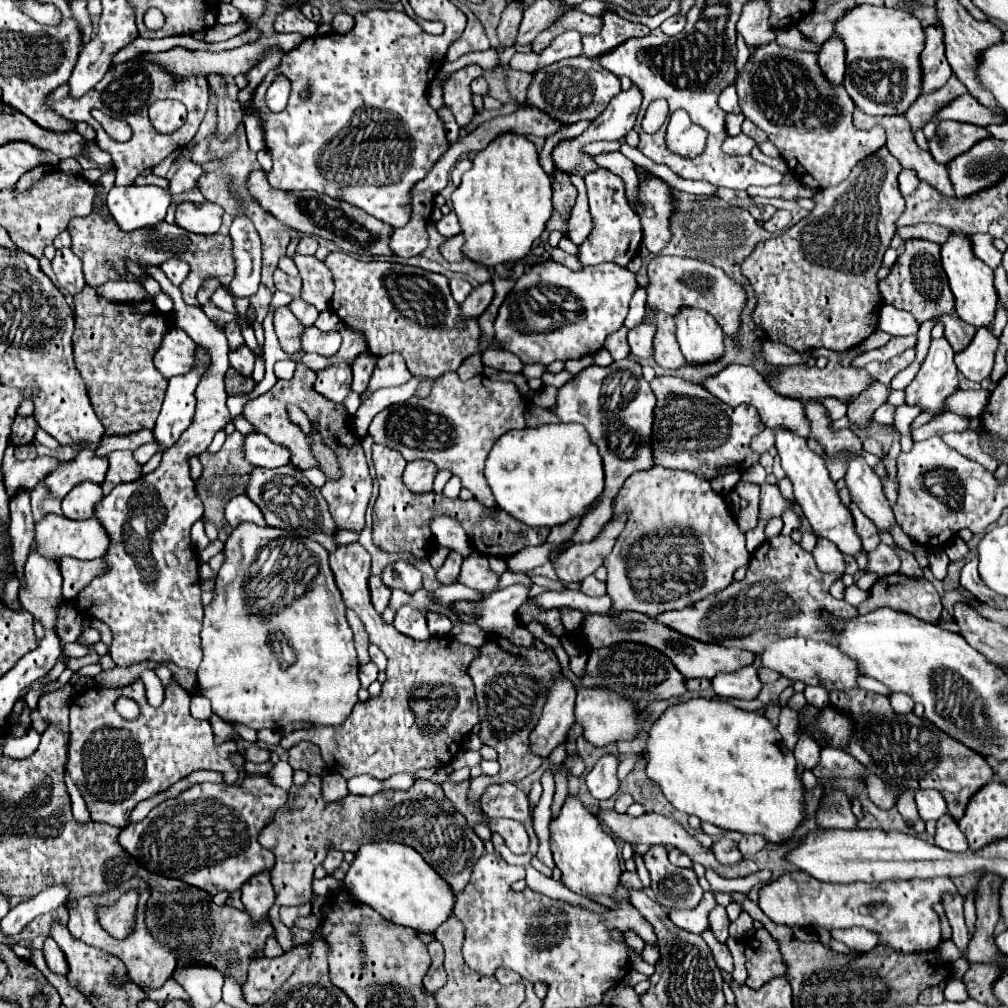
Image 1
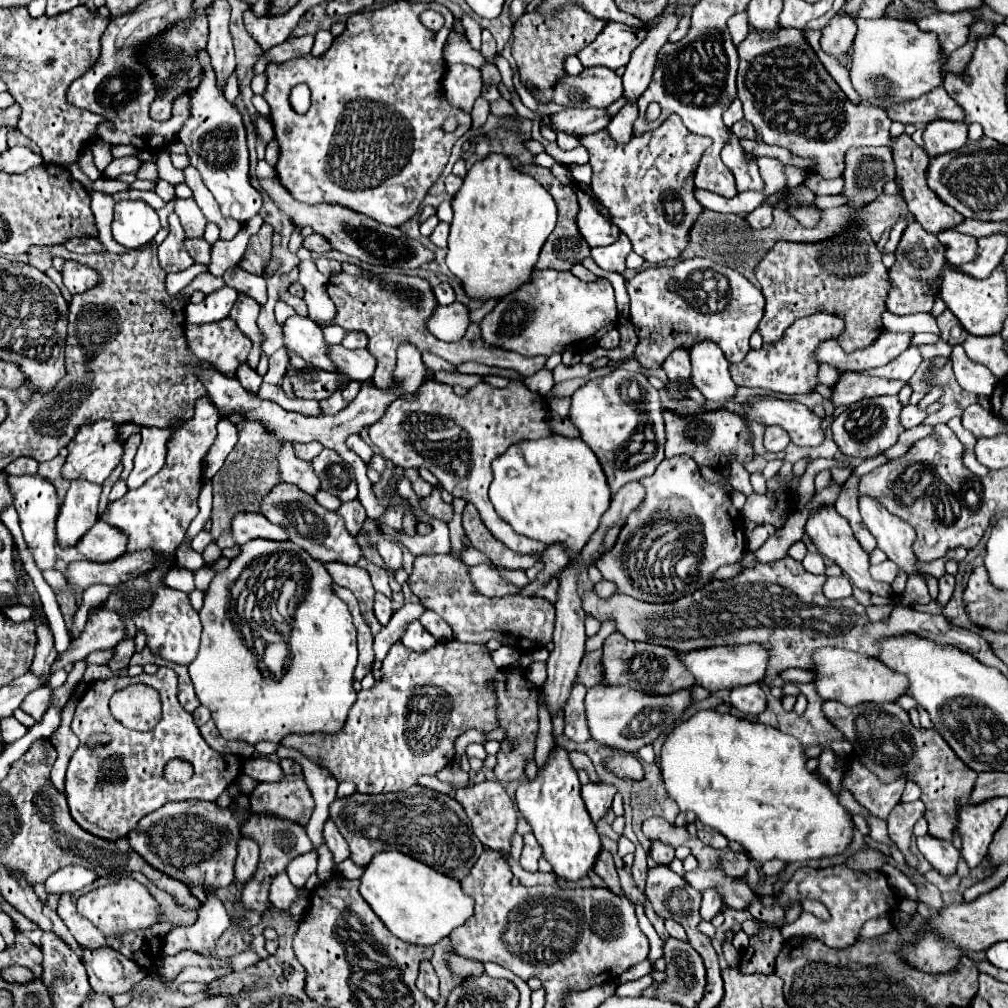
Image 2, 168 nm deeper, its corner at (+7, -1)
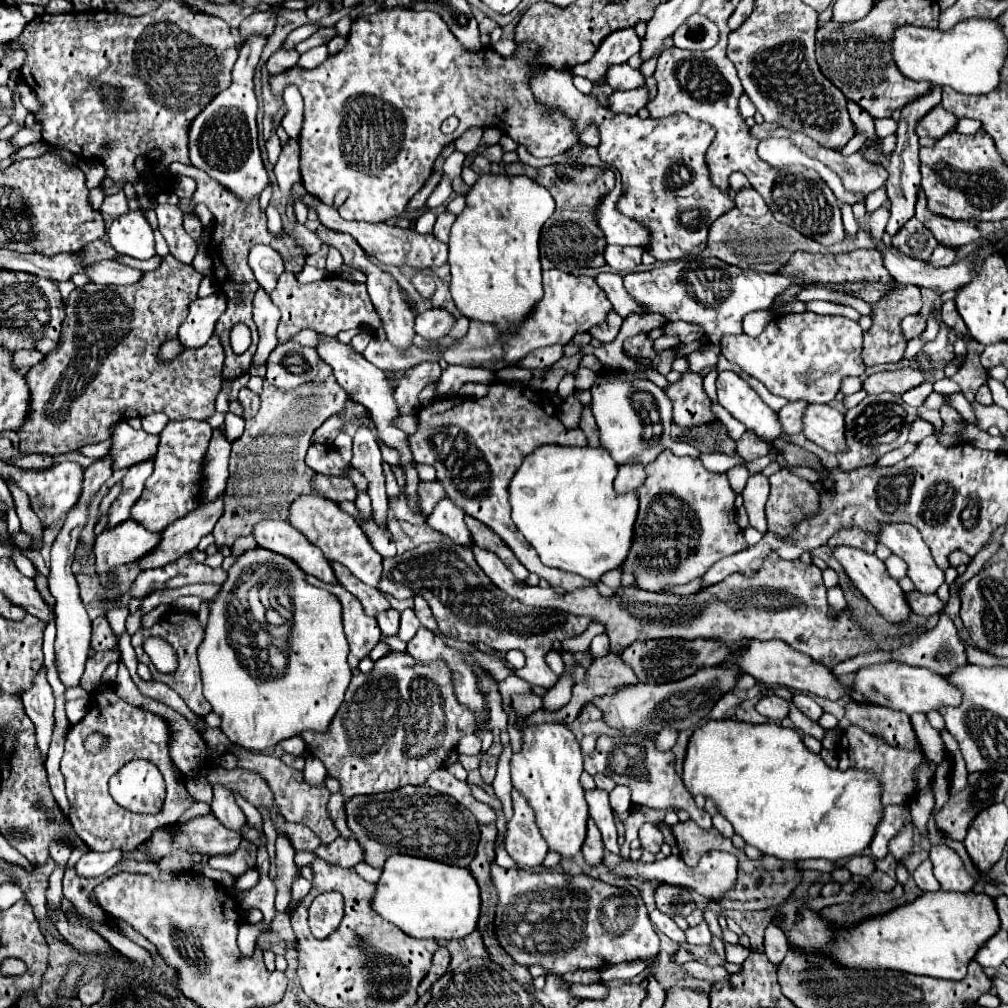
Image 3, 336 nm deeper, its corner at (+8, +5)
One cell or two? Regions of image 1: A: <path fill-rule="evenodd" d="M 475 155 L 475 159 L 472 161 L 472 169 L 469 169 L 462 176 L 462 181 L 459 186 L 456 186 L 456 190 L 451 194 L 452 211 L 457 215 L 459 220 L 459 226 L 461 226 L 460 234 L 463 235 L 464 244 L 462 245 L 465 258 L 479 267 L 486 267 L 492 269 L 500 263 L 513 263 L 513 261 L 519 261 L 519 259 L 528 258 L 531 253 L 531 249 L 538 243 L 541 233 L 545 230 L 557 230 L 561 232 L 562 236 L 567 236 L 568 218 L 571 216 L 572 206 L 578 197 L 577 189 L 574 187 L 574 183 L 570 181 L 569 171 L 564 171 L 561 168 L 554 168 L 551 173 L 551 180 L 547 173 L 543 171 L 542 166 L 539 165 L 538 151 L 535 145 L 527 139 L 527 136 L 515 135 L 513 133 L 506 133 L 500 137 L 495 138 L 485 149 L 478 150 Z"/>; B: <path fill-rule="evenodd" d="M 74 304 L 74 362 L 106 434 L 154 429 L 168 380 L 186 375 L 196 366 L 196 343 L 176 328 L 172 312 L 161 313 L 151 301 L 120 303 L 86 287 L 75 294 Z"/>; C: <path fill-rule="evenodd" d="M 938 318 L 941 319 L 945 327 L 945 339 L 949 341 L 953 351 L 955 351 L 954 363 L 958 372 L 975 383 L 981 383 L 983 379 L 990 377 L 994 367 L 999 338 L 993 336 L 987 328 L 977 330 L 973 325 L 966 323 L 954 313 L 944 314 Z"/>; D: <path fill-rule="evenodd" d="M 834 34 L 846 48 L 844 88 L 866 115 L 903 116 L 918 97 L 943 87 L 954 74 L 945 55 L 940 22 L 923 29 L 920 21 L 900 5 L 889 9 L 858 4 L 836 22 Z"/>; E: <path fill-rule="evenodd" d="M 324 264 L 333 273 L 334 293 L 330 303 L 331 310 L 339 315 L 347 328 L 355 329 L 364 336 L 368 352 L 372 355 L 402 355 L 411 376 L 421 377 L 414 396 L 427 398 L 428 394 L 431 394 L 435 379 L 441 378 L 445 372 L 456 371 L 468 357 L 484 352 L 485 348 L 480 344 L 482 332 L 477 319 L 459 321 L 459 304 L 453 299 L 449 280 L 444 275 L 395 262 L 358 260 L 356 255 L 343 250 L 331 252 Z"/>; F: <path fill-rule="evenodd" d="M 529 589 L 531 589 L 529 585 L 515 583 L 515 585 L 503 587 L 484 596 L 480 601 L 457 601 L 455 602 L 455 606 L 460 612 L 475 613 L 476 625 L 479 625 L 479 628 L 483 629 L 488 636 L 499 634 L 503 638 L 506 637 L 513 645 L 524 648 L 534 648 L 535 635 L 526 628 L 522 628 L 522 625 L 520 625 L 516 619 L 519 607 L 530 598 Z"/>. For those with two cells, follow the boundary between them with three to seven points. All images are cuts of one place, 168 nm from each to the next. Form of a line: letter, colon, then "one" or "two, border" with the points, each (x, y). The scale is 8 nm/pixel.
A: two, border (551, 180), (553, 209), (545, 227), (546, 229)
B: two, border (175, 328), (172, 327), (162, 337), (153, 356), (154, 366), (168, 379)
C: two, border (977, 330), (968, 344), (955, 352)
D: two, border (924, 29), (923, 48), (919, 53), (922, 93)
E: one
F: one

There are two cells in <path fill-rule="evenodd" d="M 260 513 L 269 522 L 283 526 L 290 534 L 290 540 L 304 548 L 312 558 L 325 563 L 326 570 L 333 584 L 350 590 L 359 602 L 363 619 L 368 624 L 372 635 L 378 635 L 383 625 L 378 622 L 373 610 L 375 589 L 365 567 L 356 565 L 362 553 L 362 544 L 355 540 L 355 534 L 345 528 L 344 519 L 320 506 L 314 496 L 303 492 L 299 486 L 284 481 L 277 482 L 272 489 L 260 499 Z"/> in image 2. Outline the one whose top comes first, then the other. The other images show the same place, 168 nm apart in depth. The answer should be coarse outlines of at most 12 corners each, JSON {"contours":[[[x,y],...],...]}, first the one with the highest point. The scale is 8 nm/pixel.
{"contours":[[[277,482],[260,513],[322,563],[356,565],[344,519],[299,486]],[[325,563],[333,584],[346,588],[359,602],[372,635],[383,625],[374,614],[375,589],[365,567]]]}

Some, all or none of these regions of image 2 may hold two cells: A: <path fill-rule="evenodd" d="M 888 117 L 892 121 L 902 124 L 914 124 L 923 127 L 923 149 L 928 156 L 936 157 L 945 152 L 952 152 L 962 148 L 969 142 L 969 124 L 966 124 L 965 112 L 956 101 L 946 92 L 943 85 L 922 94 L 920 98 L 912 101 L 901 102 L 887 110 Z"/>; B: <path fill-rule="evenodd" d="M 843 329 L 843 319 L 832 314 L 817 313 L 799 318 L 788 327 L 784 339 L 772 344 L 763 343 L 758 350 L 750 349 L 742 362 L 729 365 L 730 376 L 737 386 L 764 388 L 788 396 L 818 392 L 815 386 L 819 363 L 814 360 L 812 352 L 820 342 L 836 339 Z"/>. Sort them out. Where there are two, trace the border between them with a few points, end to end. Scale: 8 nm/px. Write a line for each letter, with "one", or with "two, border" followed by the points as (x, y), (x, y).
A: two, border (964, 122), (935, 119), (922, 126)
B: one

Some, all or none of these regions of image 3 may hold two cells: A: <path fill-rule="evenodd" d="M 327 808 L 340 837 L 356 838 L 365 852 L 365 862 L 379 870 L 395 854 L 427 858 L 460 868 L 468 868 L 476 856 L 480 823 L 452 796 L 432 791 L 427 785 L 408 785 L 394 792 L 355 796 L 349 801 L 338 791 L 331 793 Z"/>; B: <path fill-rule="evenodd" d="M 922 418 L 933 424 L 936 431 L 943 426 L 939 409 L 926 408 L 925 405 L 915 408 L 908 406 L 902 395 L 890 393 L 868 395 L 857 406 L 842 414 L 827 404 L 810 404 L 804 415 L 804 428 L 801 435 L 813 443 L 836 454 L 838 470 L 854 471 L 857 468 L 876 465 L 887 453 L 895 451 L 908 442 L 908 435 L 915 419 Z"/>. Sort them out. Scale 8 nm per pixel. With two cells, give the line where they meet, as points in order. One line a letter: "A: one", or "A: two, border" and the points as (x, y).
A: two, border (347, 801), (344, 806), (346, 824), (353, 836)
B: two, border (844, 415), (845, 449), (837, 455)

